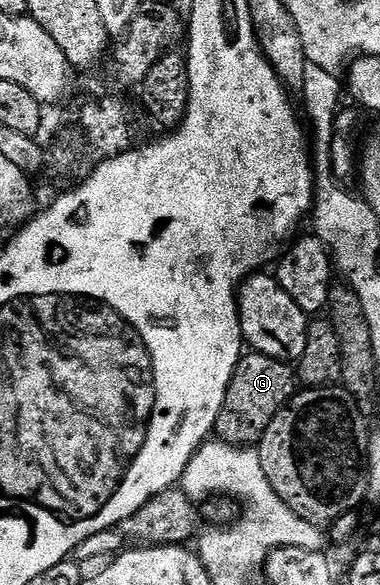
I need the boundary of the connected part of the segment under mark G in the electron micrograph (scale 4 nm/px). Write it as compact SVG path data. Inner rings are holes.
M254 351L240 357L235 368L235 377L225 395L225 403L221 407L221 415L215 424L214 436L226 445L251 447L263 438L263 432L273 423L277 411L281 411L297 392L296 370L288 362L278 361Z

